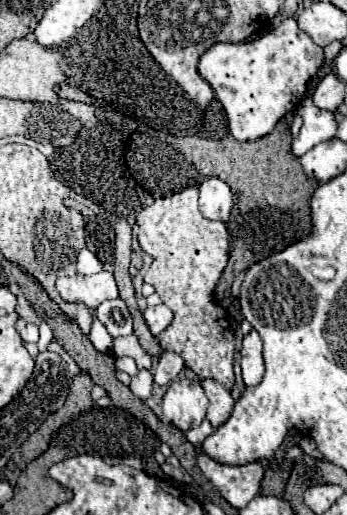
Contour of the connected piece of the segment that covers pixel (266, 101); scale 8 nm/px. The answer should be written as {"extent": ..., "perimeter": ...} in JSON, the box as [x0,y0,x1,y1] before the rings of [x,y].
{"extent":[199,19,321,141],"perimeter":[[[285,19],[281,21],[279,27],[273,31],[265,33],[259,39],[245,41],[245,43],[215,43],[209,47],[199,61],[199,73],[205,81],[211,83],[217,99],[223,103],[227,119],[233,123],[233,137],[237,141],[253,141],[259,139],[275,129],[279,119],[293,111],[297,103],[305,97],[307,91],[307,81],[317,75],[321,67],[321,47],[311,41],[309,35],[305,35],[295,19]]]}

